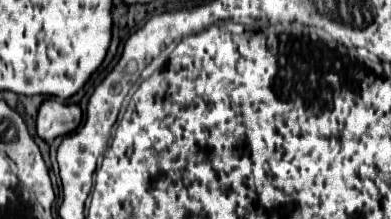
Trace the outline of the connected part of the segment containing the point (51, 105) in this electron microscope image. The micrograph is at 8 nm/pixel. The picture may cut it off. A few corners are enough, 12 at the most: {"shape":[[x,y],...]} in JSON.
{"shape":[[49,98],[39,108],[37,136],[51,142],[75,132],[81,108]]}

